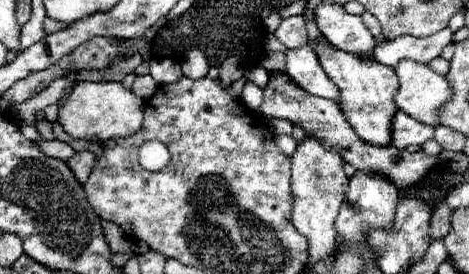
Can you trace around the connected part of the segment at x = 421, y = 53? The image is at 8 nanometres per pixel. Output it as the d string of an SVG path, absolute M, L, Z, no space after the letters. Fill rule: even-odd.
M446 27L430 37L396 37L394 41L384 41L376 45L374 59L386 67L396 69L402 59L412 59L418 63L428 63L438 57L440 51L452 41L452 29Z

